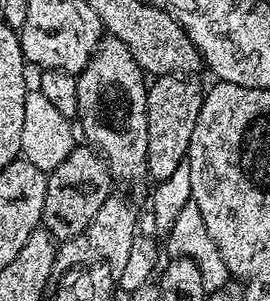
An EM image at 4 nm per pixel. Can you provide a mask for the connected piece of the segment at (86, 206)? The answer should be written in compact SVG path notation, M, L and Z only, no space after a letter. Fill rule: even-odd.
M91 146L73 148L66 162L62 162L54 171L48 173L42 227L57 242L82 234L82 230L86 230L86 226L94 222L94 214L102 210L102 202L106 202L106 198L113 195L112 187L114 181L103 156Z

